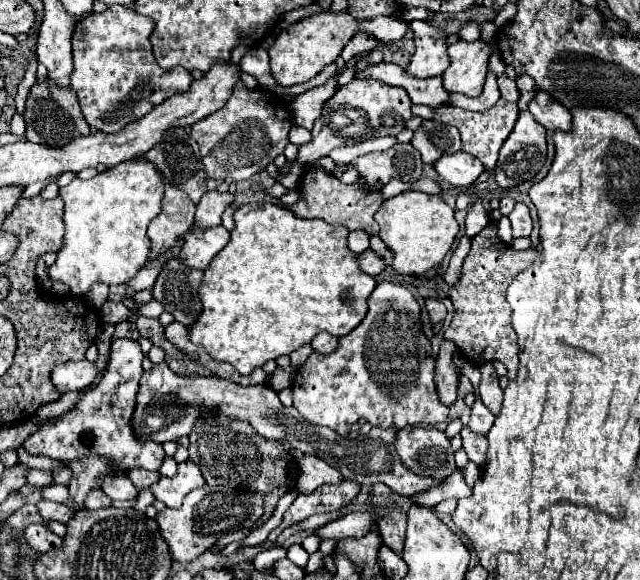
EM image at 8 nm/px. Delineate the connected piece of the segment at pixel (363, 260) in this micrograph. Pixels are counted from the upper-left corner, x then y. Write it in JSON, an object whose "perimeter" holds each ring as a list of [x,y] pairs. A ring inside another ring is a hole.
{"perimeter":[[[364,250],[362,254],[358,254],[358,266],[362,268],[362,272],[370,274],[370,276],[376,276],[384,270],[384,262],[382,258],[374,252],[374,250]]]}

